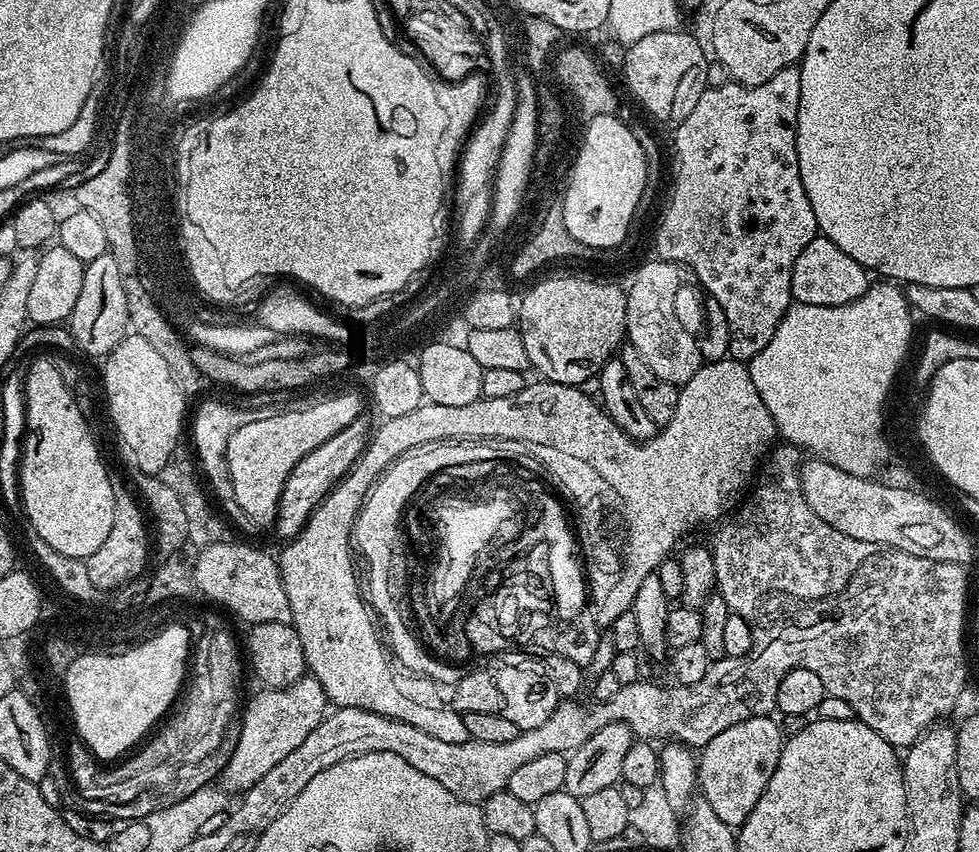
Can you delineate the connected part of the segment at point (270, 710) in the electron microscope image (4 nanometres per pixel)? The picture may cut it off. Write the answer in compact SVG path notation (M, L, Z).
M305 674L301 680L285 688L265 687L263 691L248 705L243 705L244 721L238 726L237 746L227 757L228 765L224 768L222 784L232 794L252 788L262 774L278 766L278 762L282 762L286 754L292 753L314 726L318 726L326 712L324 691L311 674Z

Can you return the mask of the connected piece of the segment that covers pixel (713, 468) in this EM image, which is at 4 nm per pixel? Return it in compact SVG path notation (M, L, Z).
M731 358L713 364L701 363L694 378L690 378L690 382L680 388L672 421L663 425L652 440L645 441L630 439L583 389L575 385L537 381L534 384L527 383L518 394L506 398L480 397L470 402L470 406L438 406L425 402L410 414L393 416L389 423L392 425L373 442L372 456L388 466L417 446L437 442L495 440L510 444L521 442L526 446L530 443L553 444L556 450L562 450L564 454L580 456L596 463L600 472L620 493L620 499L624 500L624 520L632 520L632 544L640 544L640 556L648 556L648 552L652 552L652 556L660 556L665 563L676 542L691 528L699 524L715 525L721 519L719 516L724 511L727 513L741 499L740 491L749 487L748 479L757 475L766 453L773 447L772 439L778 436L770 410L766 410L766 402L762 402L750 378L748 364Z

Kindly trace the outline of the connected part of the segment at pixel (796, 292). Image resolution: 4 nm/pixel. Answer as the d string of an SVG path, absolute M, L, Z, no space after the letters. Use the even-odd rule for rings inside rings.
M819 234L806 246L806 250L802 250L802 254L798 254L792 267L792 299L798 304L842 306L857 300L869 286L868 269L854 262L846 250L838 250L834 242Z

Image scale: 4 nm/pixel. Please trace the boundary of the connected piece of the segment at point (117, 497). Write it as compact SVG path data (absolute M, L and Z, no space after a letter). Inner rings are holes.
M119 478L113 479L112 489L114 490L114 523L110 525L110 534L106 534L106 542L102 542L102 546L98 546L98 550L94 550L94 554L86 558L88 563L86 571L90 574L90 581L93 585L100 584L100 588L111 587L112 584L118 584L121 580L127 580L130 576L139 574L150 564L148 561L150 524L146 519L146 512L141 501L136 496L137 501L132 497L134 492L127 479L125 481Z

